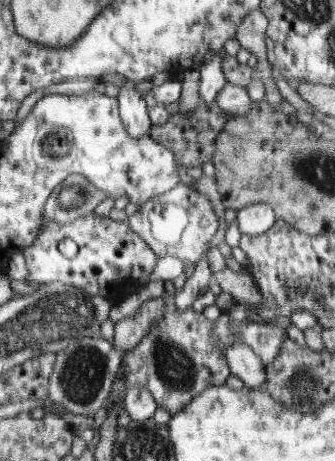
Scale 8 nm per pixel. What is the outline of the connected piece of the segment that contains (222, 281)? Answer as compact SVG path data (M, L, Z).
M225 267L215 272L215 281L219 283L222 291L230 293L235 301L251 303L253 307L261 305L261 292L255 283L253 276L248 271L233 272Z

